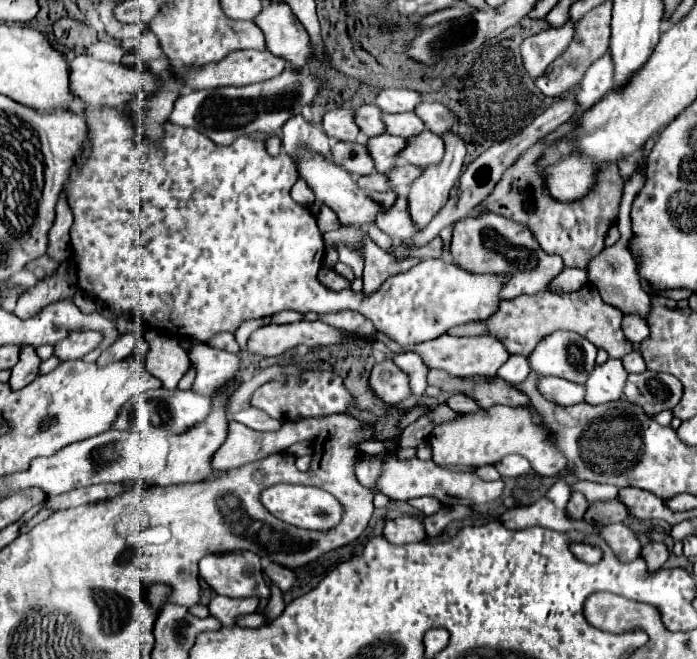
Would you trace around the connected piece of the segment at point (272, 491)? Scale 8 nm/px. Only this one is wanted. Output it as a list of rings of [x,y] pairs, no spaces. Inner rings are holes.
[[[278,484],[272,488],[266,488],[262,492],[262,504],[270,508],[270,512],[276,518],[282,518],[284,522],[304,528],[304,530],[330,530],[340,524],[344,508],[342,504],[328,492],[314,488],[314,486],[296,486],[296,484]],[[324,514],[324,516],[322,516]]]

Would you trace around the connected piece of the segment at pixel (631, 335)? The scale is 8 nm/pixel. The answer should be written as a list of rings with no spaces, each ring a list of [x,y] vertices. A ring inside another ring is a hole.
[[[626,314],[624,320],[622,320],[622,328],[624,328],[624,334],[626,338],[638,346],[642,340],[646,340],[650,336],[650,330],[648,330],[648,324],[640,318],[640,316],[632,316],[632,314]]]

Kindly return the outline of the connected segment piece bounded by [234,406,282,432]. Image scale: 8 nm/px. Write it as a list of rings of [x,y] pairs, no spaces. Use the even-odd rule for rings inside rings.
[[[248,406],[246,410],[234,414],[234,418],[236,418],[238,422],[242,422],[242,424],[254,428],[254,430],[262,430],[262,432],[266,432],[266,430],[268,430],[268,432],[270,432],[270,430],[278,430],[278,428],[282,426],[280,420],[274,420],[274,418],[270,418],[266,412],[258,410],[258,408],[252,408],[252,406]]]

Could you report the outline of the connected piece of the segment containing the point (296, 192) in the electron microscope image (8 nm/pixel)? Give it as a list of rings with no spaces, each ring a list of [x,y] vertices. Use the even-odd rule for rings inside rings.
[[[298,180],[292,188],[292,198],[302,204],[302,206],[312,206],[314,204],[314,192],[310,190],[310,186],[304,182],[304,180]]]

